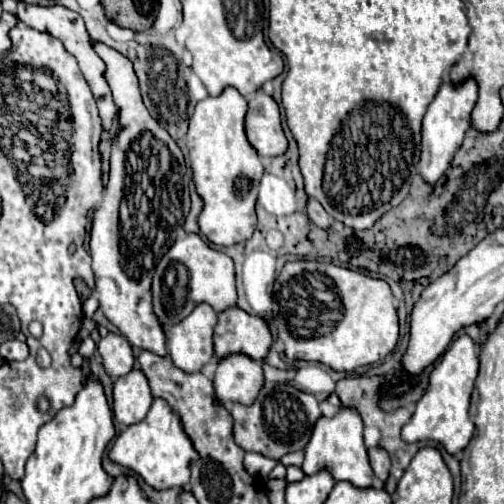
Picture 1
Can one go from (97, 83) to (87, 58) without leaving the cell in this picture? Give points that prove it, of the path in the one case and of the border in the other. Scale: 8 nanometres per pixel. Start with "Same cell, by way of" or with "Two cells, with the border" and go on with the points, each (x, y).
Same cell, by way of (93, 71)

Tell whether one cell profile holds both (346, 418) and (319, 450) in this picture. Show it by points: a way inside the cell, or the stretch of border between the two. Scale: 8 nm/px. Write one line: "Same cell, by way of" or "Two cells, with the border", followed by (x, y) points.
Same cell, by way of (320, 450)

